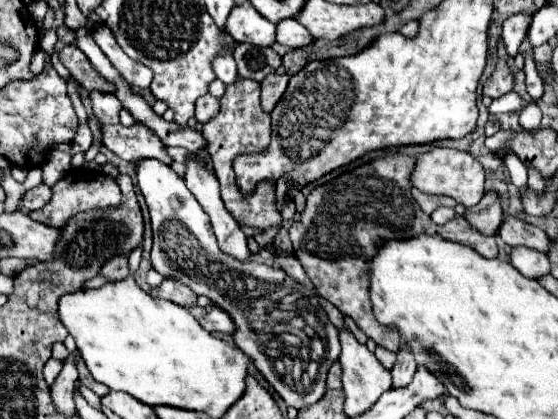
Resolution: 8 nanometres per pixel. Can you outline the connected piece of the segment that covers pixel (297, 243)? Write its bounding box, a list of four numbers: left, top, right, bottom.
[289,146,497,352]

